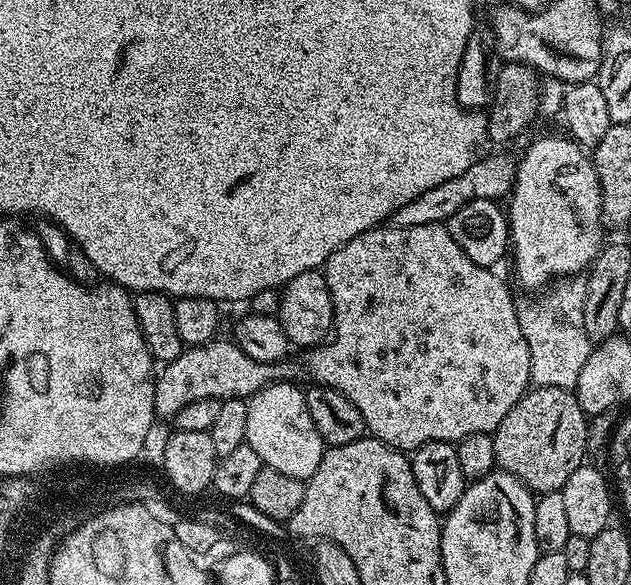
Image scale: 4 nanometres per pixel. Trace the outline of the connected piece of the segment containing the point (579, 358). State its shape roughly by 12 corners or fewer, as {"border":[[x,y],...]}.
{"border":[[586,277],[517,305],[536,387],[574,389],[593,349]]}

